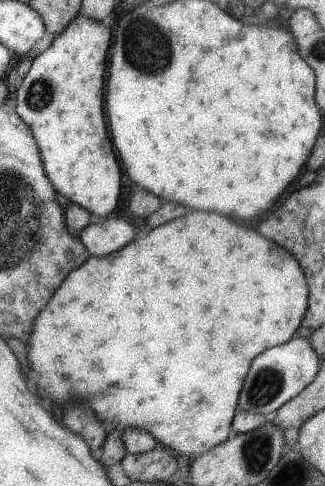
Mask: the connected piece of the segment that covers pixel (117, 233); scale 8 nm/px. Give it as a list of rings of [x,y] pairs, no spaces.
[[[120,217],[91,222],[79,231],[77,238],[90,255],[102,257],[123,248],[135,238],[133,228]]]

